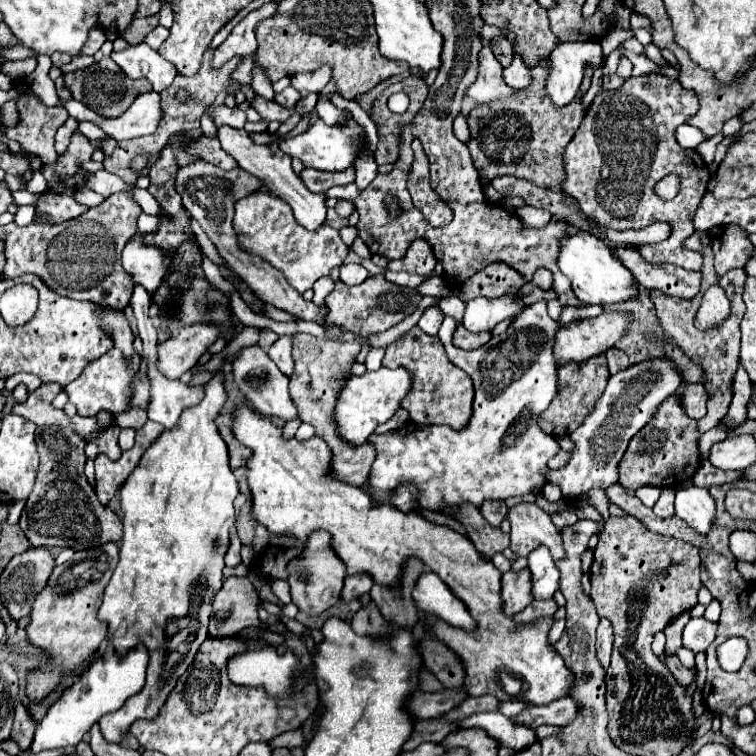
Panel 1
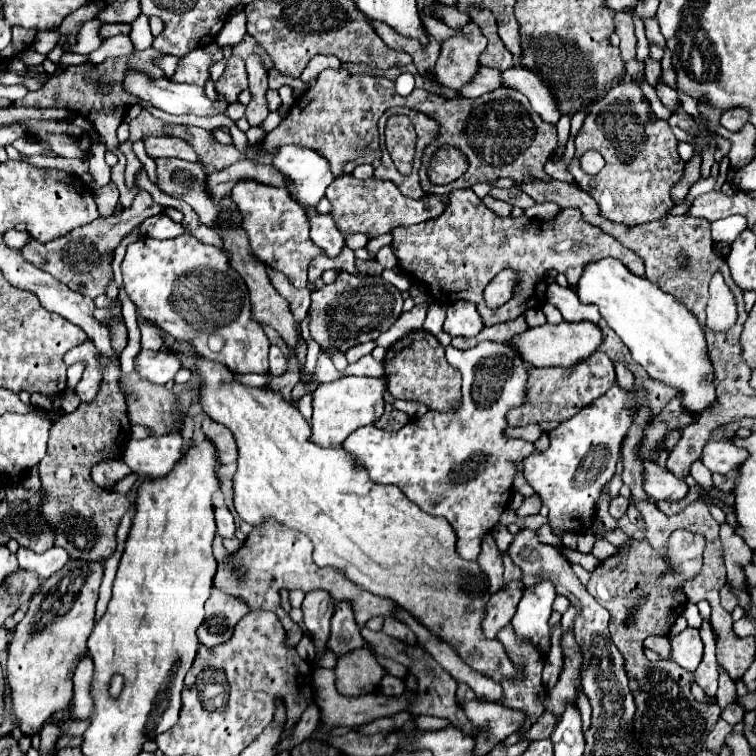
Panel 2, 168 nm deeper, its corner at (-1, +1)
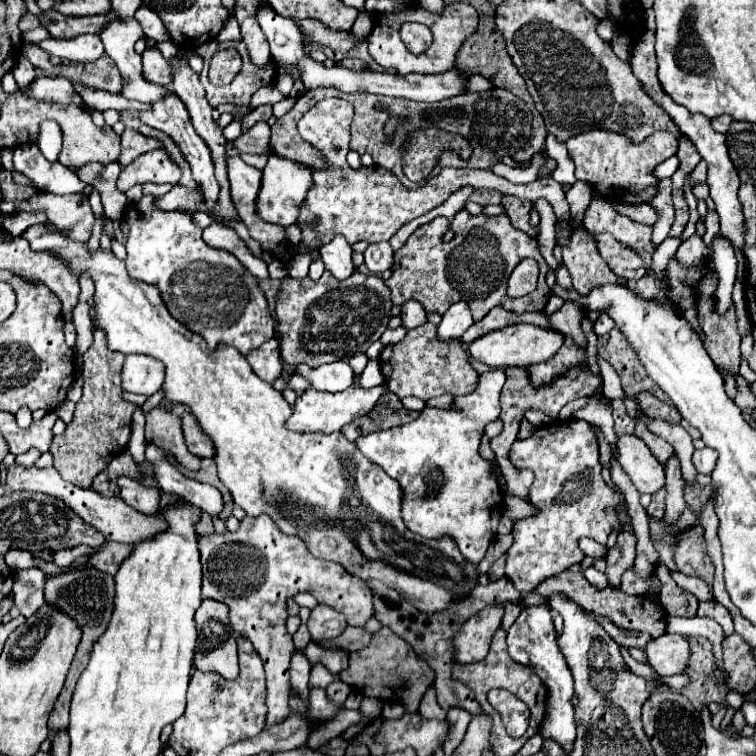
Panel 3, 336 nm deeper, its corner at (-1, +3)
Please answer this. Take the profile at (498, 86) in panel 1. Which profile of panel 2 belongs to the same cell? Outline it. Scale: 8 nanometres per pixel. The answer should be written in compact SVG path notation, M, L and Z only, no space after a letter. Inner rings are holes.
M470 22L462 28L462 36L450 38L442 44L434 78L454 92L462 90L462 86L470 84L480 70L478 56L486 50L486 44L488 40L480 34L478 26Z

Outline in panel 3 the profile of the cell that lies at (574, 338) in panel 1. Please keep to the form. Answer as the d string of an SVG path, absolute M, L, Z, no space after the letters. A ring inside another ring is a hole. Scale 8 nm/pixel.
M514 324L514 326L506 326L502 330L488 332L486 336L480 336L478 340L470 342L468 354L476 362L482 362L490 368L506 368L506 366L526 368L530 364L550 360L558 352L558 348L562 346L562 340L564 340L564 336L560 336L554 330L544 330L544 328L538 328L532 324Z

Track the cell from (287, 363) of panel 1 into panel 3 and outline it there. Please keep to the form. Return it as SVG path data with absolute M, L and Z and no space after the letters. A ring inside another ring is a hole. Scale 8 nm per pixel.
M266 340L266 344L262 344L262 348L250 352L250 356L246 356L248 364L252 366L252 370L264 380L264 382L272 382L280 370L282 370L282 362L280 362L280 348L278 348L278 340Z

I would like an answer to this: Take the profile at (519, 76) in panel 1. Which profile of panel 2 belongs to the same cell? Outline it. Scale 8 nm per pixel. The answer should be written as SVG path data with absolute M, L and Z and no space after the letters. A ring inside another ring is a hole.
M480 68L478 74L474 76L474 82L470 86L464 86L458 96L464 98L478 98L486 92L498 90L502 88L502 72L500 70L492 70L492 68Z

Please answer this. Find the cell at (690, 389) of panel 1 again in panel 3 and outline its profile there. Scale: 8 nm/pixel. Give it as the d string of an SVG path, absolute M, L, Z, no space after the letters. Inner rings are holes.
M638 392L636 400L638 400L638 404L640 404L640 408L642 408L642 412L646 416L650 416L650 418L664 418L664 420L668 420L672 424L680 422L680 412L674 406L670 406L666 402L660 402L654 394Z

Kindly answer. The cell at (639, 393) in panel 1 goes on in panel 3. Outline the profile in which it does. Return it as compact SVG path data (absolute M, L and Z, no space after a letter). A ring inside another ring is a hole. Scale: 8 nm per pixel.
M562 420L536 428L530 438L514 442L510 462L518 470L530 468L534 472L528 502L536 508L536 514L514 524L514 544L506 552L504 574L518 592L530 592L546 578L580 564L584 560L584 552L578 548L580 538L588 536L606 546L610 532L622 532L616 512L622 494L602 480L598 440L588 422Z

